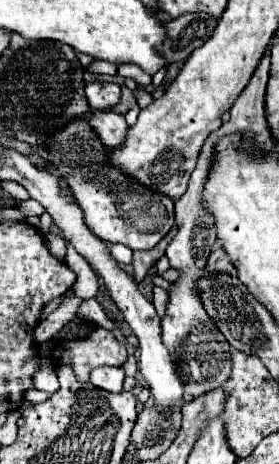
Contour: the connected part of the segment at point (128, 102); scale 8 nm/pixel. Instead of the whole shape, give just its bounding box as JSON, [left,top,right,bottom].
[112,87,136,115]

